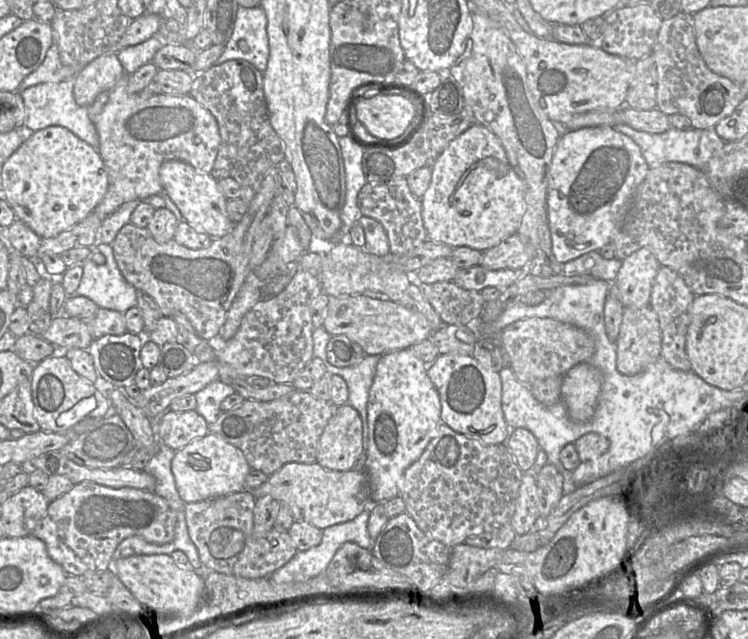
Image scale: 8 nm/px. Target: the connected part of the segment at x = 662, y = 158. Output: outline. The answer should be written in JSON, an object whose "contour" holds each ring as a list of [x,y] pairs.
{"contour":[[[618,124],[614,129],[633,139],[640,147],[649,168],[656,168],[667,162],[681,162],[702,170],[705,173],[707,163],[724,147],[725,141],[717,134],[715,127],[708,129],[679,130],[671,127],[664,133],[638,131],[626,124]]]}

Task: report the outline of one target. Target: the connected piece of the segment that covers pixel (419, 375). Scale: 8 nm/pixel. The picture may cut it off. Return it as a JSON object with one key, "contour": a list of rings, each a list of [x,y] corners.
{"contour":[[[412,348],[383,354],[377,363],[367,406],[369,433],[365,471],[372,502],[384,502],[400,495],[404,471],[422,455],[436,435],[441,422],[441,402],[439,393],[428,376],[428,365],[415,355]]]}

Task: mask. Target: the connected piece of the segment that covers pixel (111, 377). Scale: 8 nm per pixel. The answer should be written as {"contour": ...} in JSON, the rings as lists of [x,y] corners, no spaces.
{"contour":[[[128,331],[94,339],[88,348],[97,376],[117,388],[134,383],[136,373],[143,367],[140,350],[141,338]]]}

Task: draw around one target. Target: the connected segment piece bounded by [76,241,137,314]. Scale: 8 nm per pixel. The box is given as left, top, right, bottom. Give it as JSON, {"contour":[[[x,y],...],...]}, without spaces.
{"contour":[[[98,242],[95,244],[94,247],[92,247],[91,251],[95,249],[98,250],[101,254],[105,256],[105,263],[102,265],[98,265],[92,260],[86,258],[83,262],[83,274],[82,278],[80,280],[80,284],[76,290],[76,295],[79,296],[84,296],[92,300],[99,308],[104,308],[104,309],[109,309],[109,310],[114,310],[118,311],[121,313],[125,313],[129,308],[135,307],[137,305],[137,291],[136,288],[133,287],[131,284],[129,284],[125,278],[122,276],[117,263],[114,258],[112,246],[110,244],[105,244]]]}

